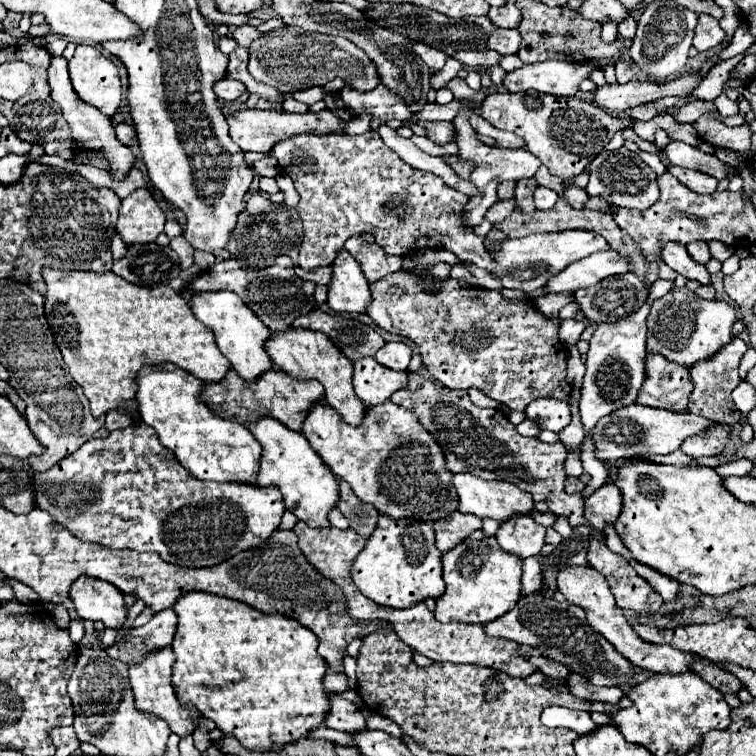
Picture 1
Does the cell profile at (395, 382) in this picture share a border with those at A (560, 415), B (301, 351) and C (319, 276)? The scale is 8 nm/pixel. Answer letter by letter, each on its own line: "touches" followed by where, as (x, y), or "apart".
A: apart
B: touches (354, 389)
C: apart

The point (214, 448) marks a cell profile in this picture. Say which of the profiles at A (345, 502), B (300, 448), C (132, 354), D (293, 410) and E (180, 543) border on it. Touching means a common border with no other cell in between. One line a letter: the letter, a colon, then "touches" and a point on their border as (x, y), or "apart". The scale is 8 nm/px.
A: apart
B: touches (261, 452)
C: touches (162, 364)
D: touches (216, 413)
E: touches (184, 467)

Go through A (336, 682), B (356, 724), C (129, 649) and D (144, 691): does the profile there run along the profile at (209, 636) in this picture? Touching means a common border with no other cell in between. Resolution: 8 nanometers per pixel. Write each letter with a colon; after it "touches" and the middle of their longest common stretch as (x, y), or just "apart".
A: touches (323, 682)
B: touches (329, 708)
C: touches (176, 626)
D: touches (174, 689)

